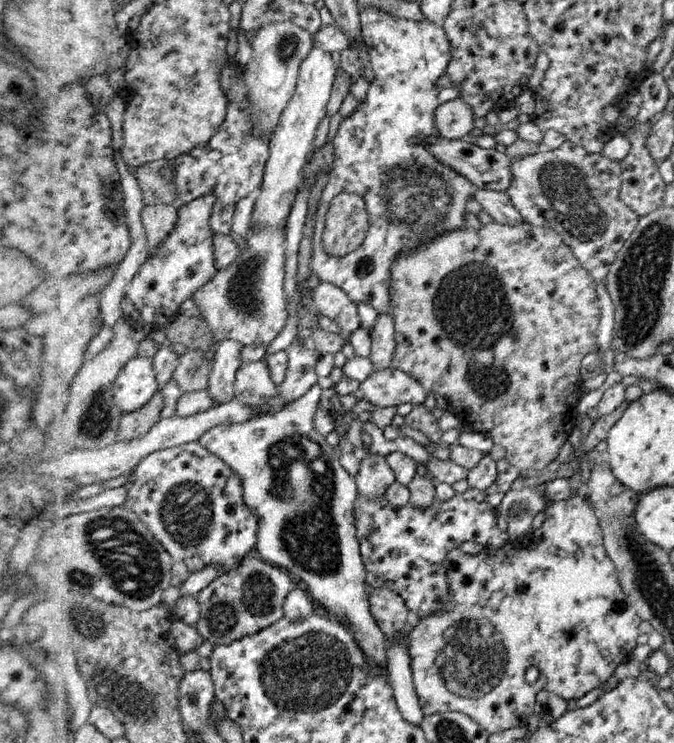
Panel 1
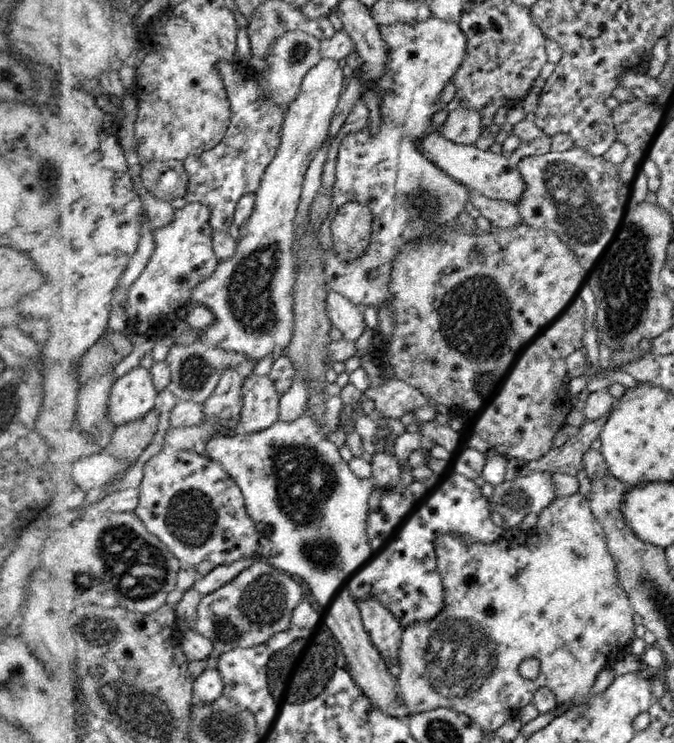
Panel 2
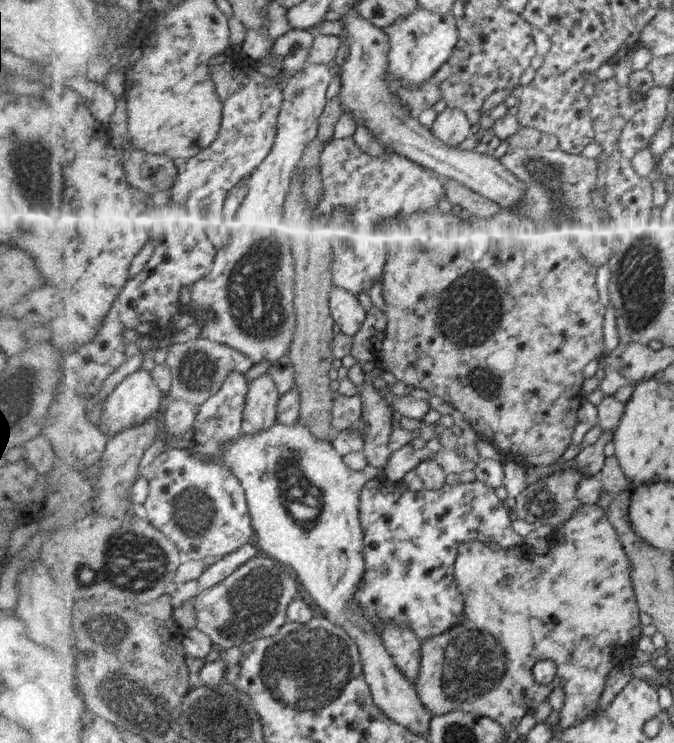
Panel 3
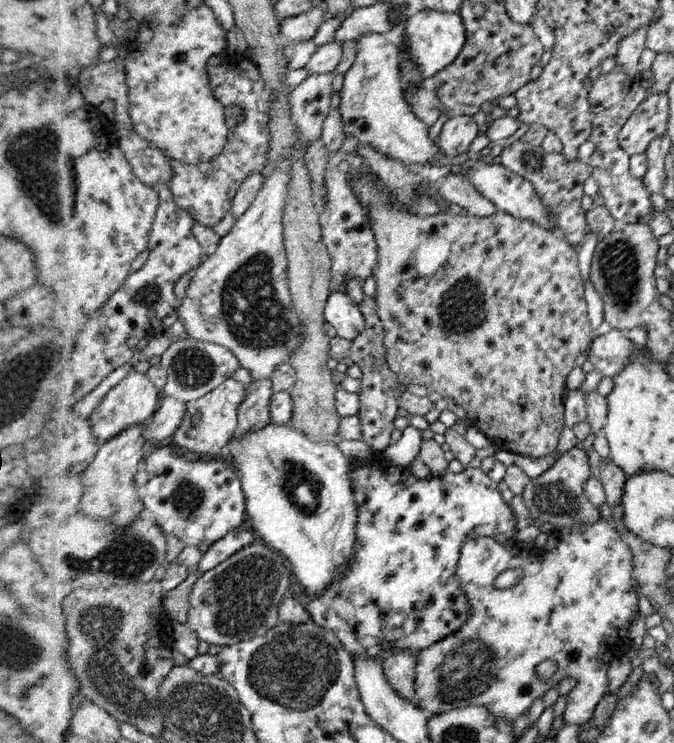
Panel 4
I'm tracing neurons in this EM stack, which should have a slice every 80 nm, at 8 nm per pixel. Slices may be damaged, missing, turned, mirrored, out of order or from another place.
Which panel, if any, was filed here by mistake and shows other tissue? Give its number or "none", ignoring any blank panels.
none

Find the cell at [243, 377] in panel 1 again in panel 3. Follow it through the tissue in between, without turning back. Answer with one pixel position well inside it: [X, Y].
[262, 414]

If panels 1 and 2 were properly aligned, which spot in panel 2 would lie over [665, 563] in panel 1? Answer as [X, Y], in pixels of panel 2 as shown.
[663, 561]

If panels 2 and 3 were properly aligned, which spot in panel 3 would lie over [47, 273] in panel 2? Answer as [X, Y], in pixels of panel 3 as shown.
[50, 271]

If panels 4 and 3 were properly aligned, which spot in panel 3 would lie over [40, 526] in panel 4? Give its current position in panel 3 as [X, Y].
[50, 532]

